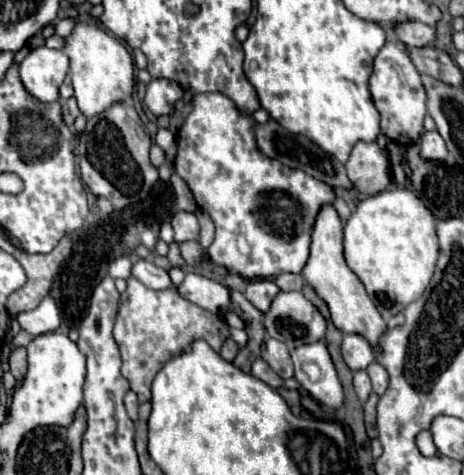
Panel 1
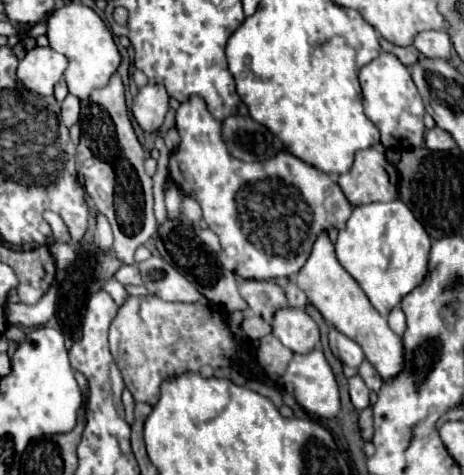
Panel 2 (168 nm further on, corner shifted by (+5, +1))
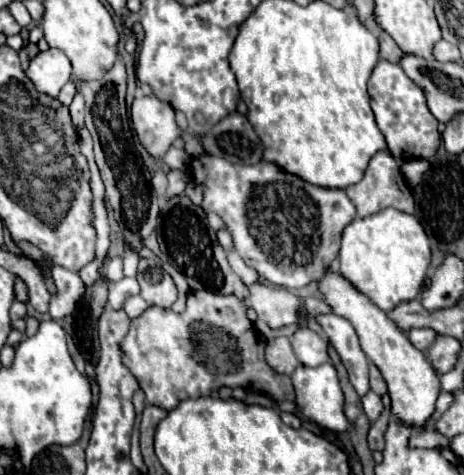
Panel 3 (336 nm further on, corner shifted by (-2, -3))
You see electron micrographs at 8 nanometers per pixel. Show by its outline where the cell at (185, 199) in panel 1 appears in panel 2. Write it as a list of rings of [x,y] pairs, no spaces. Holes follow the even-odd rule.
[[[184,196],[184,198],[182,198],[182,214],[184,214],[188,220],[192,220],[194,224],[198,224],[203,217],[198,202],[192,200],[190,196]]]

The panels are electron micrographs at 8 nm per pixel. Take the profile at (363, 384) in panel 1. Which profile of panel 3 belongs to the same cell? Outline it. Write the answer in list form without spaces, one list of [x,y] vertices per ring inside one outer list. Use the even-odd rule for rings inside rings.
[[[367,392],[361,400],[363,400],[363,408],[365,408],[367,418],[369,418],[371,422],[375,422],[375,420],[381,416],[381,412],[383,412],[383,402],[381,402],[381,398],[379,398],[375,392]]]

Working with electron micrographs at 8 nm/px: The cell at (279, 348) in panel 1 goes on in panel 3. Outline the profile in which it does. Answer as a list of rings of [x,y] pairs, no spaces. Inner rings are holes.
[[[283,336],[267,340],[265,358],[267,358],[267,364],[269,364],[275,372],[287,374],[287,376],[291,376],[291,374],[295,372],[295,368],[299,366],[299,360],[297,360],[295,354],[293,354],[293,348],[291,348],[289,338],[283,338]]]

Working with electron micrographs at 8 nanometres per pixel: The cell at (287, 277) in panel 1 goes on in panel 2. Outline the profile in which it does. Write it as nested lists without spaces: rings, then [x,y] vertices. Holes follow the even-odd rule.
[[[288,280],[282,288],[284,288],[284,294],[286,294],[290,306],[298,306],[298,308],[306,306],[306,294],[296,286],[294,280]]]

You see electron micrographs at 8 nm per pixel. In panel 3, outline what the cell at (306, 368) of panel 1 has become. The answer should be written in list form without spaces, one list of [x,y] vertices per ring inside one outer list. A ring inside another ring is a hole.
[[[321,364],[317,368],[299,366],[293,372],[291,380],[295,386],[295,394],[297,394],[297,408],[305,418],[309,418],[311,422],[319,424],[321,428],[327,428],[333,432],[345,432],[349,428],[349,422],[343,414],[343,392],[339,386],[337,372],[331,364]]]

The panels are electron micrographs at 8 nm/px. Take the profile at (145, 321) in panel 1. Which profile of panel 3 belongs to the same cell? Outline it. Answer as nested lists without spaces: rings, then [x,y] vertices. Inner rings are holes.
[[[207,290],[191,292],[187,296],[185,312],[177,314],[173,310],[165,310],[159,306],[149,306],[139,318],[131,320],[131,330],[127,338],[121,342],[125,364],[135,374],[141,390],[147,396],[147,402],[165,410],[177,408],[179,402],[187,398],[209,396],[211,390],[229,386],[229,388],[245,388],[253,392],[263,392],[275,402],[289,400],[295,402],[293,386],[289,376],[277,378],[277,372],[265,362],[265,342],[253,328],[253,322],[247,318],[247,304],[237,296],[221,296]]]

